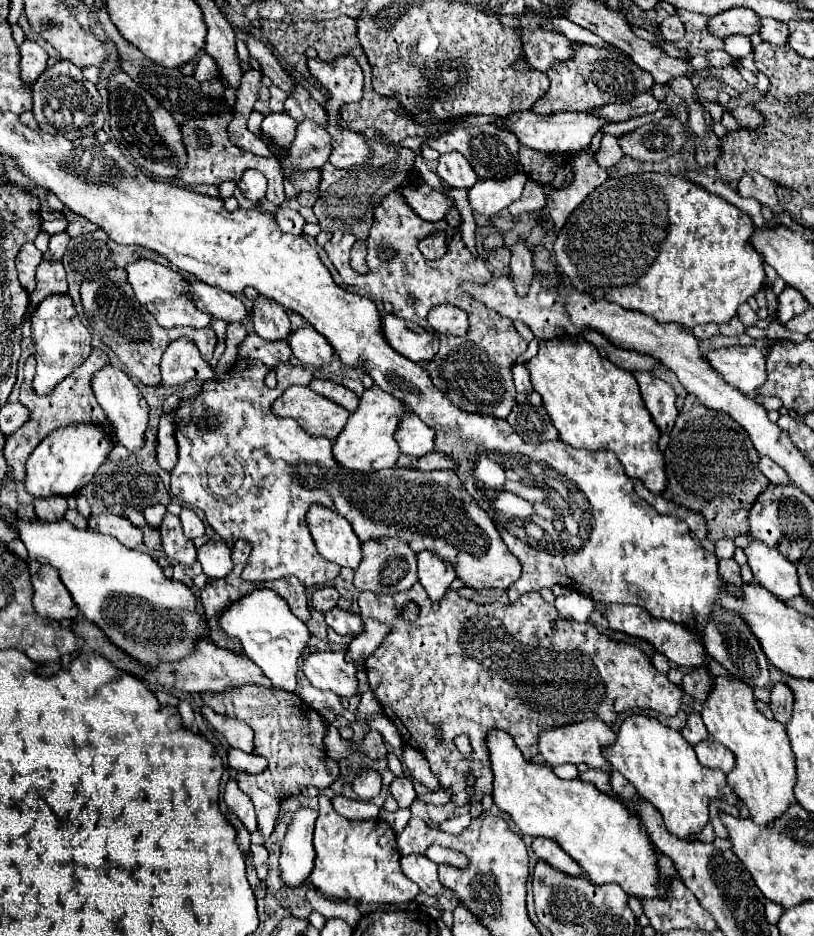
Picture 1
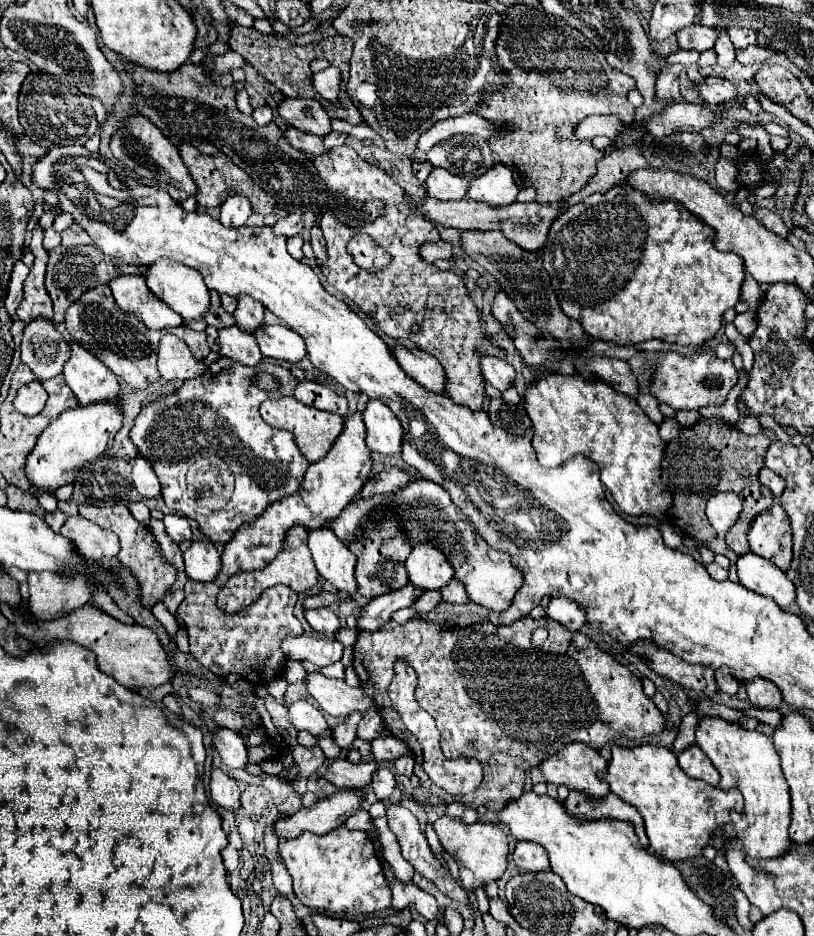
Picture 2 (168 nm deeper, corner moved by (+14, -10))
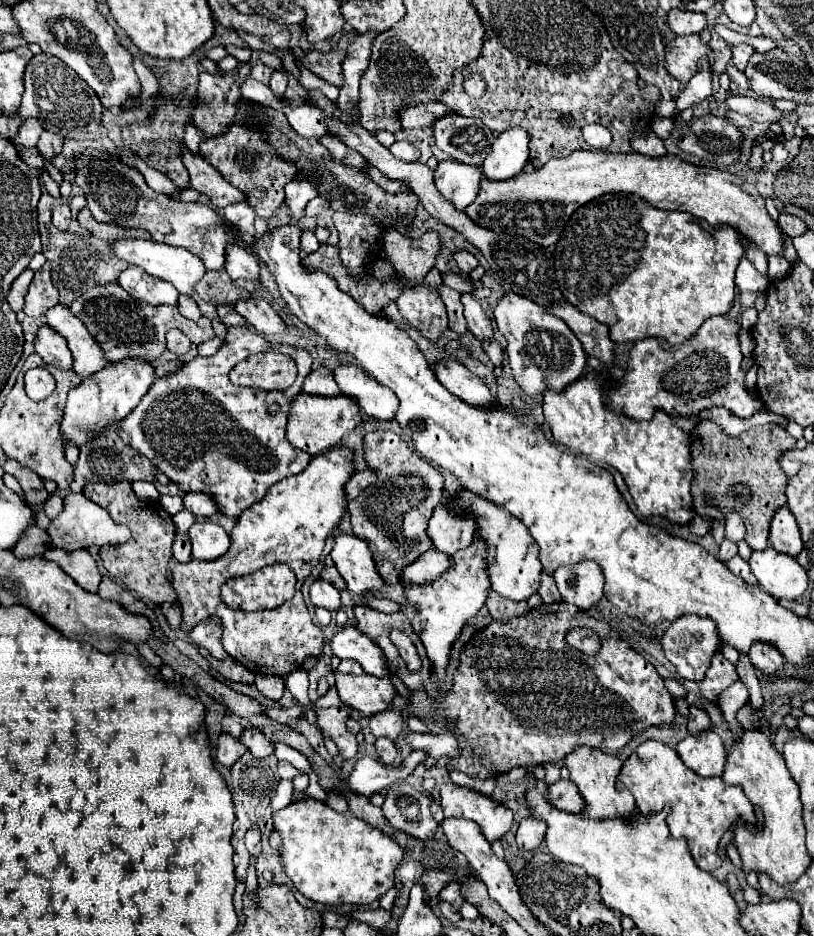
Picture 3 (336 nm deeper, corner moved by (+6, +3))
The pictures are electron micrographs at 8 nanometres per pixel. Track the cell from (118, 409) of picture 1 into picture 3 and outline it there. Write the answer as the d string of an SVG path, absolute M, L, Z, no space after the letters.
M58 303L48 309L46 325L66 339L68 349L74 355L74 371L80 377L92 375L94 371L100 371L100 367L108 365L106 359L102 359L102 349L98 347L98 343L94 343L86 327L82 327L82 321L78 321L68 307Z

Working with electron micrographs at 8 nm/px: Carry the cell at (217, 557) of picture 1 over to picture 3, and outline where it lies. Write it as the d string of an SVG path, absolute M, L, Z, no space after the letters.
M196 521L188 537L192 541L192 557L202 561L218 559L230 547L230 535L214 521Z

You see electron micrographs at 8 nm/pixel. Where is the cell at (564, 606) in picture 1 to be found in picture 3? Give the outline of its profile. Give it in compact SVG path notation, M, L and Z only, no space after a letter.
M584 559L578 563L562 565L552 573L552 577L562 595L562 601L572 603L582 611L590 609L604 595L604 573L596 561Z

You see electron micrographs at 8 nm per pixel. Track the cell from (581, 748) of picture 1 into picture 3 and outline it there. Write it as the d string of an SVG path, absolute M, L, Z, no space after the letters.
M576 747L570 755L564 757L566 767L570 769L570 781L576 783L582 799L584 799L584 811L582 817L590 819L634 819L638 813L638 807L634 803L634 797L626 793L624 789L616 789L616 777L622 769L622 761L618 757L610 757L602 753L600 749L590 747Z

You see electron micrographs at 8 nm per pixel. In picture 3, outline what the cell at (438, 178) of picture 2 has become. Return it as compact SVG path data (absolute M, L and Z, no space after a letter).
M454 159L440 161L434 171L434 183L438 191L458 209L464 211L478 195L482 179L480 167L466 167Z

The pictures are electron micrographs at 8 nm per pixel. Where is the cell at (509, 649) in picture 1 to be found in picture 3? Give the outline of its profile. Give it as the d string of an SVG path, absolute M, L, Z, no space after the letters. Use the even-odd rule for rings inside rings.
M568 603L542 605L538 609L528 611L522 617L510 619L508 623L492 621L486 629L478 631L462 651L452 691L440 703L436 703L424 691L420 691L422 683L430 677L430 661L426 659L426 655L420 657L422 667L418 671L410 671L404 659L400 657L398 649L392 645L388 637L390 629L394 629L394 625L390 623L390 615L364 605L356 605L354 615L358 619L356 629L366 633L376 645L380 645L388 659L388 667L394 669L394 675L398 675L410 691L414 691L410 699L414 709L424 717L428 713L442 713L446 721L456 719L454 735L462 751L460 757L448 761L448 771L456 769L470 777L488 779L508 773L518 765L534 767L550 761L560 761L578 745L598 747L602 751L620 751L630 739L634 739L636 733L644 731L650 725L668 725L676 715L674 699L668 693L664 679L658 675L654 665L646 661L640 653L636 653L606 623L588 617L584 611L578 611L578 607ZM574 627L590 627L600 635L602 649L594 657L586 657L576 649L566 649L564 637Z

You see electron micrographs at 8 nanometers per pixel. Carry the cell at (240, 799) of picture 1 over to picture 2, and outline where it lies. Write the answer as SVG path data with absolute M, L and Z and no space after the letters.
M218 768L212 770L210 796L218 806L222 806L230 812L236 812L240 808L240 790L238 790L236 782Z

